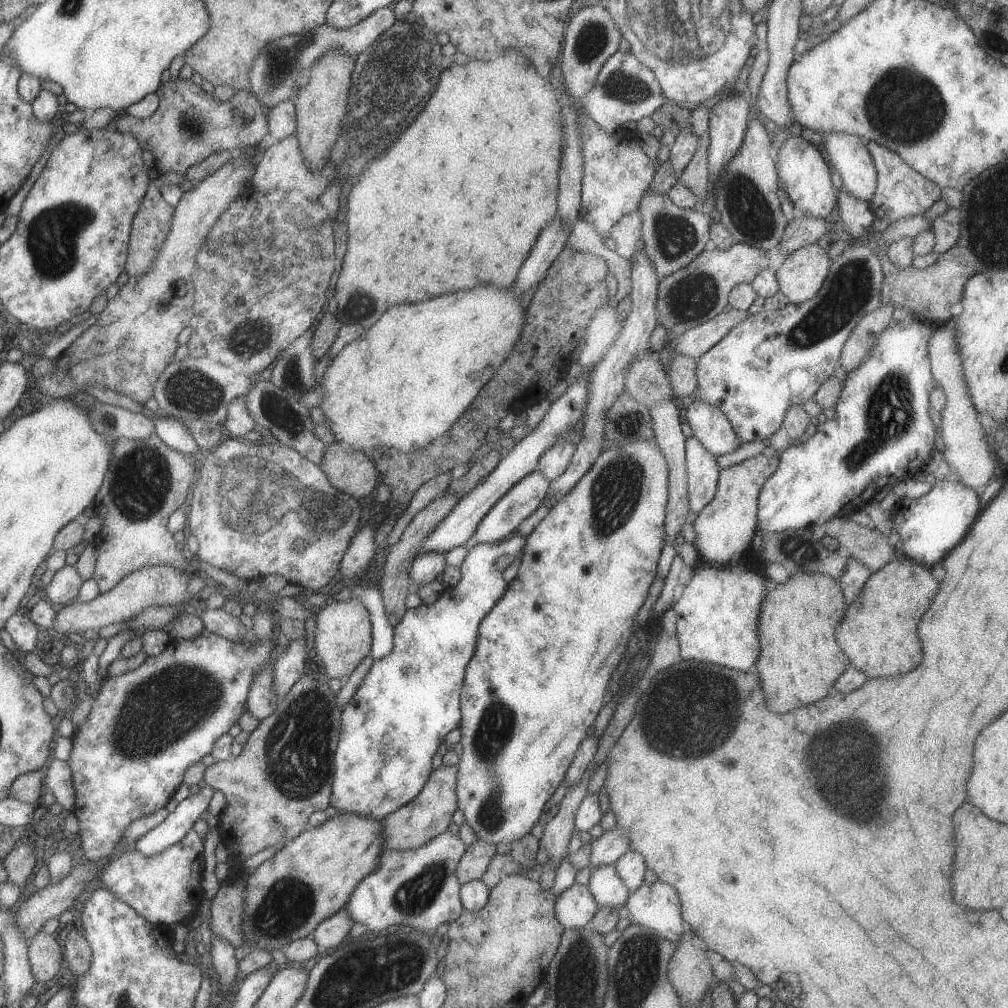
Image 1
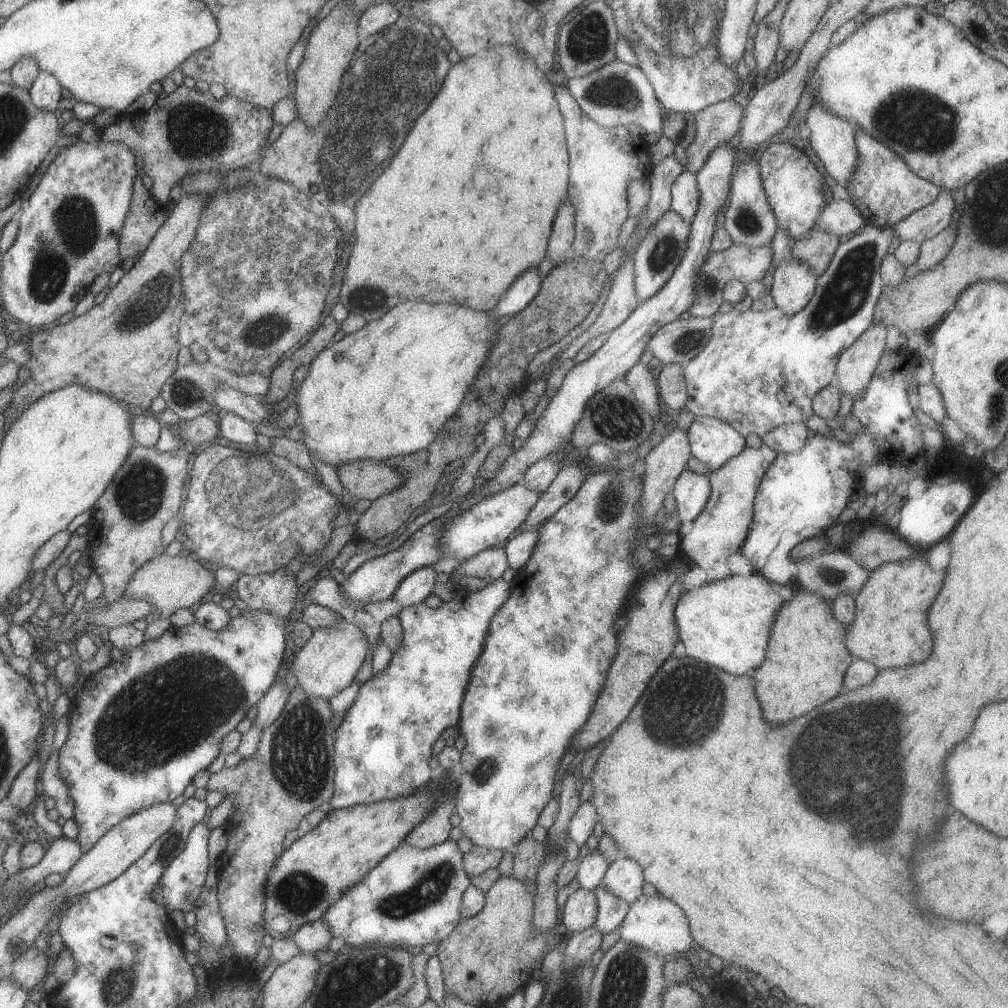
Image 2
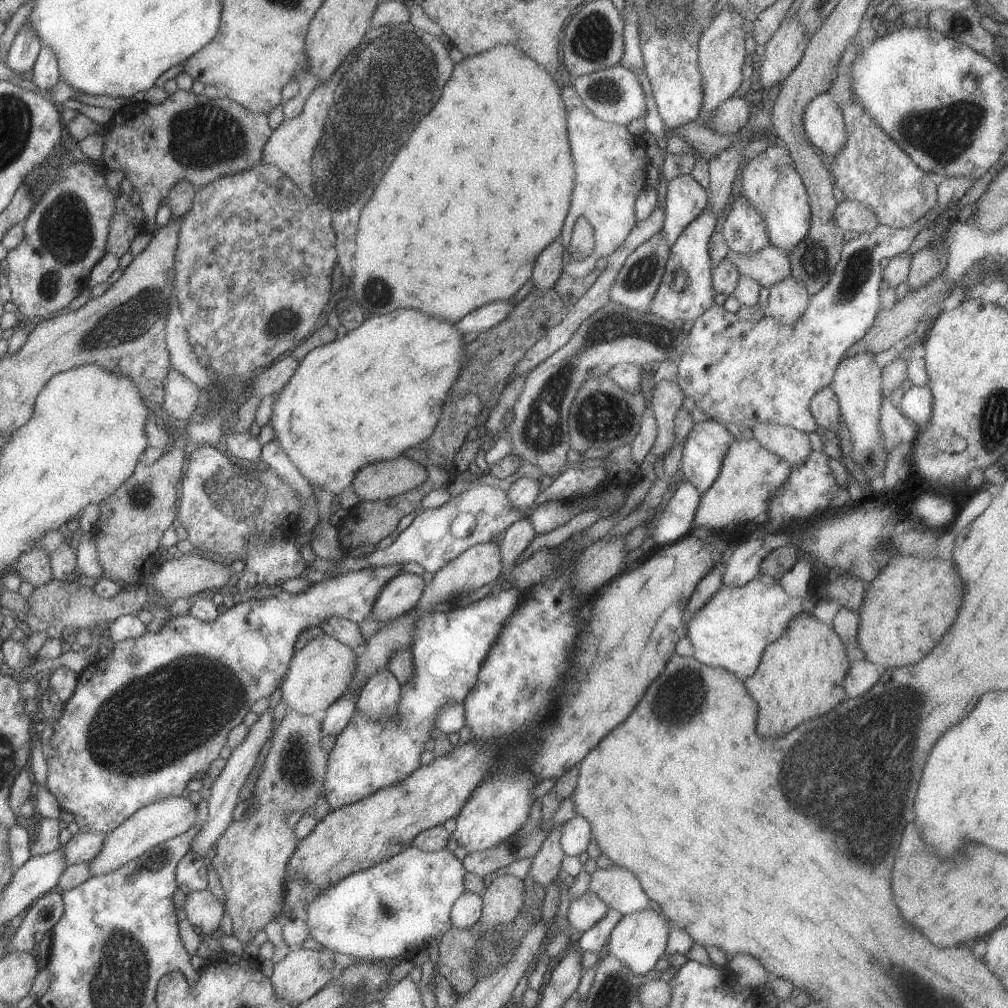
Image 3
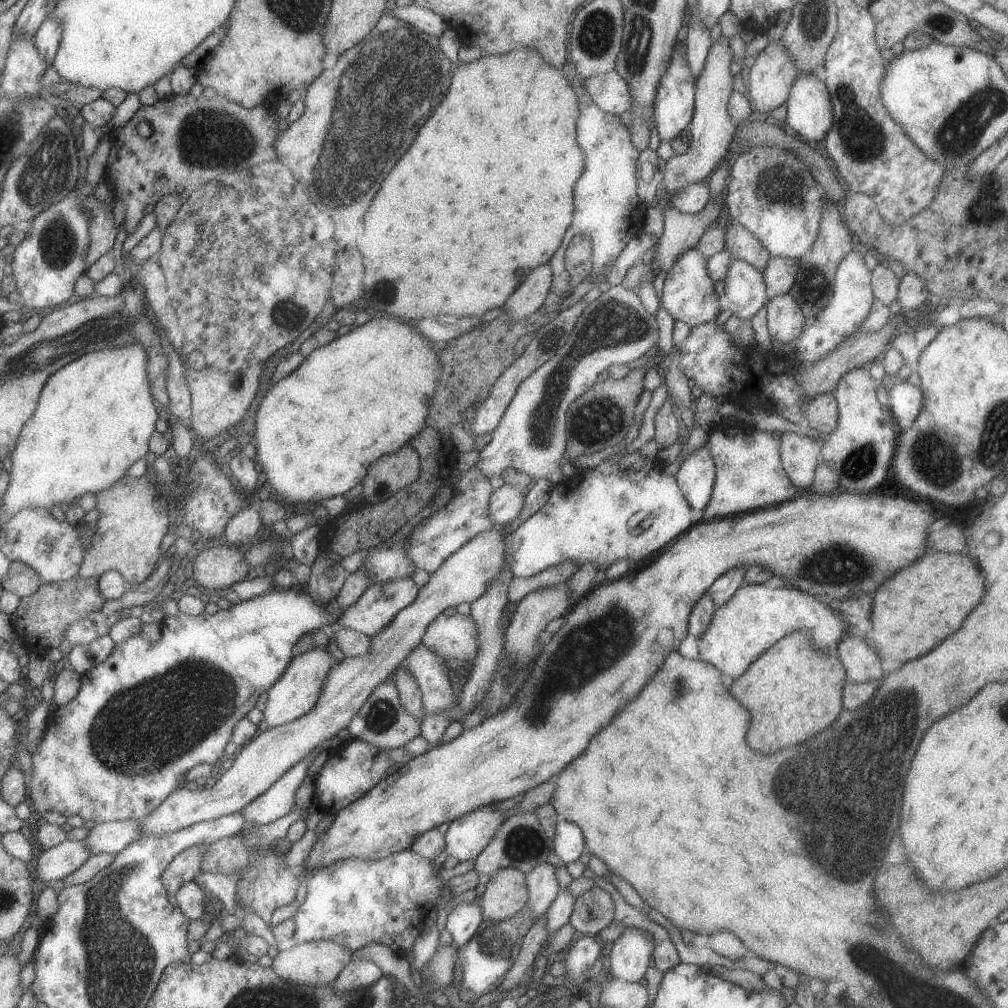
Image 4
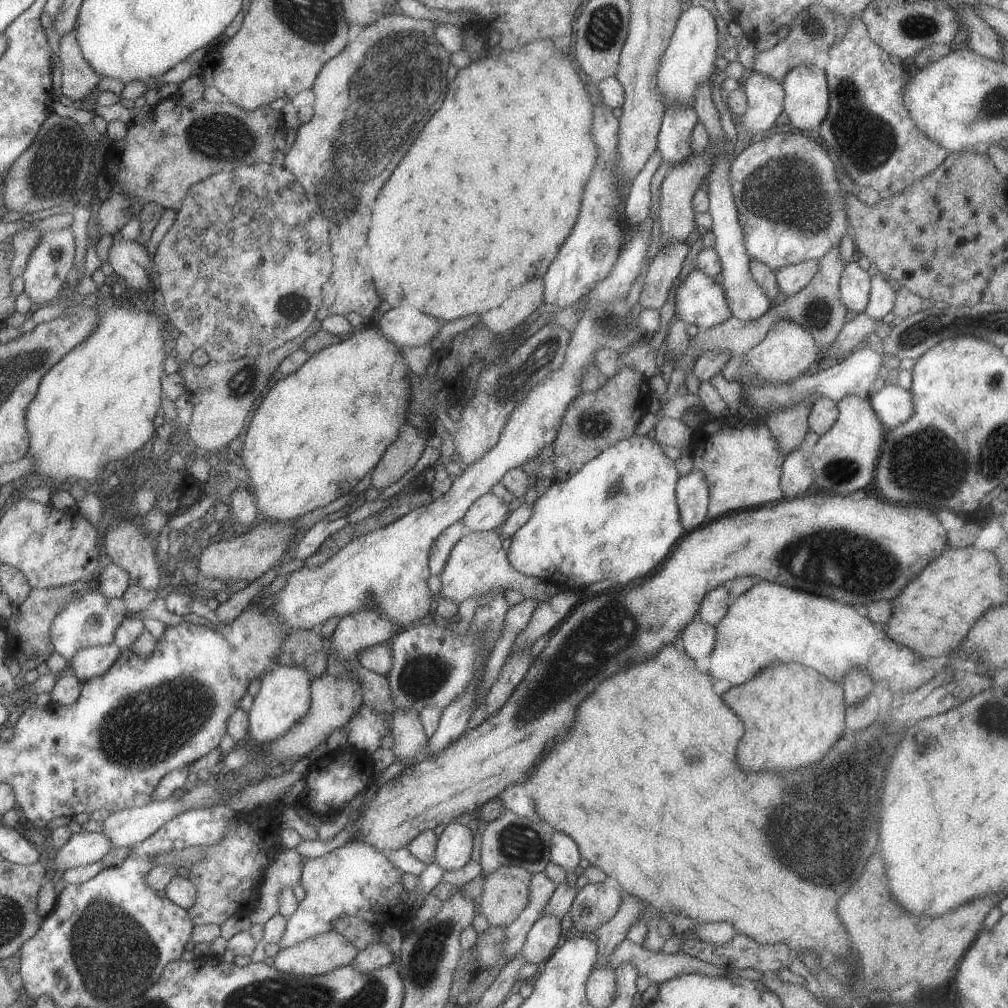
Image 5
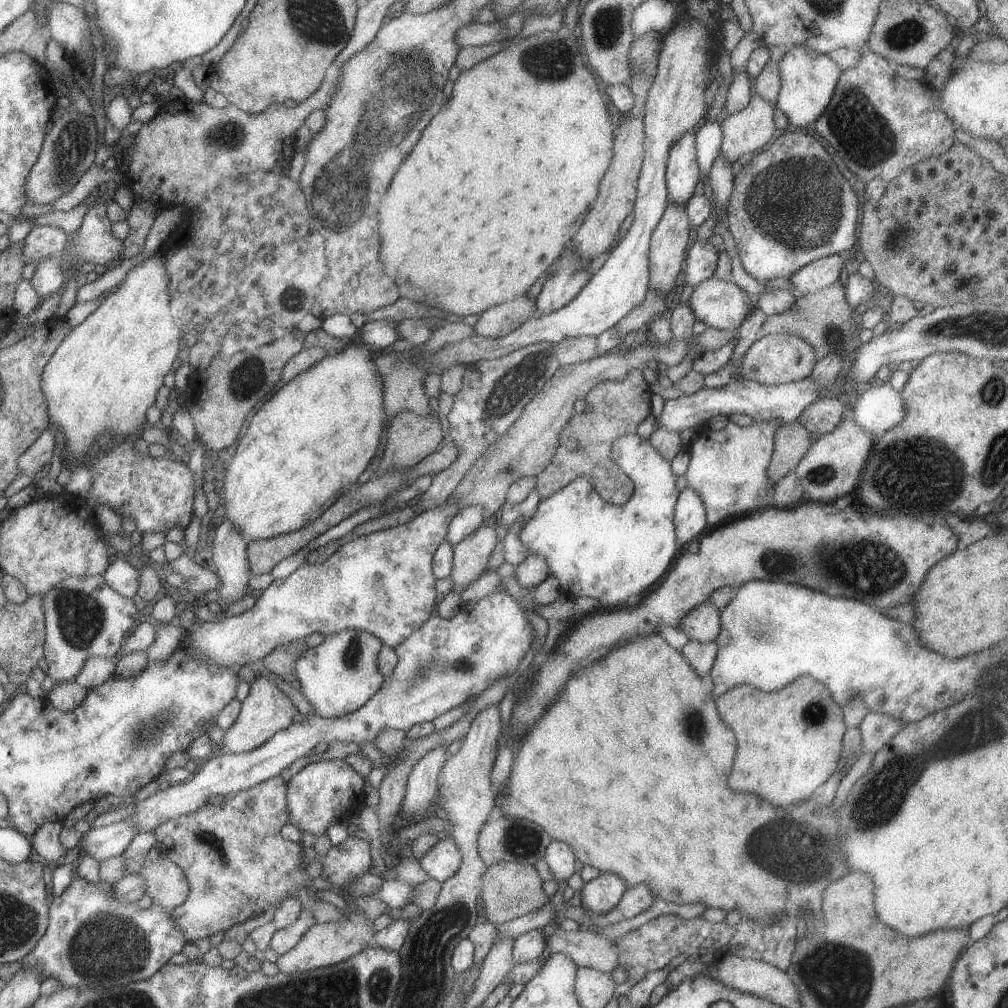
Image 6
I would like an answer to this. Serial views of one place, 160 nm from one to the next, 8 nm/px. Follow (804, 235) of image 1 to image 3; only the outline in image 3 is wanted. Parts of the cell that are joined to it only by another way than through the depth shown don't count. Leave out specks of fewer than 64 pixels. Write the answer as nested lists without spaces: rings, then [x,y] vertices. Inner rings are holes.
[[[844,200],[835,210],[836,223],[846,232],[857,232],[859,235],[870,232],[878,226],[876,214],[857,201]]]

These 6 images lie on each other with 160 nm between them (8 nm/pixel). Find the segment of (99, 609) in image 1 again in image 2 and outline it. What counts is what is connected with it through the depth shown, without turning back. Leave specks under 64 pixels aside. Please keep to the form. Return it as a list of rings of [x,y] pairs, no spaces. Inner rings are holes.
[[[181,553],[177,556],[160,554],[136,570],[136,574],[126,584],[123,598],[142,598],[156,614],[171,616],[178,608],[188,608],[203,598],[213,586],[218,586],[215,574],[206,570],[197,558]]]

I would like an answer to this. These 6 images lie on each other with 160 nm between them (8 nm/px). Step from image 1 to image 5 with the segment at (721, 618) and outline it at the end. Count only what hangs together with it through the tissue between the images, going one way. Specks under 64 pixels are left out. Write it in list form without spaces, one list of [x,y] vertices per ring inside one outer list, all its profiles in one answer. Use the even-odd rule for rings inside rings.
[[[758,579],[750,590],[731,601],[727,615],[715,629],[716,644],[704,666],[713,680],[724,678],[732,686],[744,684],[776,660],[815,668],[840,682],[850,667],[864,667],[874,682],[888,682],[889,691],[897,702],[900,695],[915,691],[932,679],[939,683],[958,674],[948,666],[940,672],[916,667],[916,662],[922,658],[906,645],[889,640],[885,628],[876,628],[862,609],[770,581]]]

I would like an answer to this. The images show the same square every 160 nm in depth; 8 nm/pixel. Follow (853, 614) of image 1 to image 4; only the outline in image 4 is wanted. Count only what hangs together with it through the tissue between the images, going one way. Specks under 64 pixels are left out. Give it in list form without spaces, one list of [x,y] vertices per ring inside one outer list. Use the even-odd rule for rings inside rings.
[[[926,552],[910,566],[884,580],[872,594],[870,620],[872,630],[861,634],[874,642],[876,654],[885,660],[895,658],[902,663],[924,656],[938,646],[946,636],[954,634],[970,608],[978,604],[984,592],[984,580],[978,566],[960,554]]]

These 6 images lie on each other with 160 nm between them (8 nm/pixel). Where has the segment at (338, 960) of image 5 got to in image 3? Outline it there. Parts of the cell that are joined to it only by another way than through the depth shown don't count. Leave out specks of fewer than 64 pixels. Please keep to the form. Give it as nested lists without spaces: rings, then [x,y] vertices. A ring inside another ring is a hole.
[[[299,946],[292,949],[284,960],[274,964],[270,980],[272,980],[276,996],[280,996],[280,998],[284,998],[284,1002],[296,1006],[312,999],[320,990],[323,990],[335,978],[338,967],[333,955],[325,948],[310,950]]]

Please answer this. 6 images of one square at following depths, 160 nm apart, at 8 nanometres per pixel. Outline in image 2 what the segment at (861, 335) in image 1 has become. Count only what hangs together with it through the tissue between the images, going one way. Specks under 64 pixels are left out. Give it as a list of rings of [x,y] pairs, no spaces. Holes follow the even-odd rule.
[[[873,324],[848,348],[839,358],[837,377],[835,383],[842,392],[856,400],[856,396],[864,396],[876,368],[878,362],[885,352],[886,337],[887,337],[886,324]]]

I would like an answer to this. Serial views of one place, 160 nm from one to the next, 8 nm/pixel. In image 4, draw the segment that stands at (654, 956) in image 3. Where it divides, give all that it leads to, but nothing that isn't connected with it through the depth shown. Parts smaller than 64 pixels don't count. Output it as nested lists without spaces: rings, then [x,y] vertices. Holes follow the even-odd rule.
[[[626,927],[613,942],[607,955],[606,969],[610,976],[638,983],[653,966],[655,938],[641,928]]]

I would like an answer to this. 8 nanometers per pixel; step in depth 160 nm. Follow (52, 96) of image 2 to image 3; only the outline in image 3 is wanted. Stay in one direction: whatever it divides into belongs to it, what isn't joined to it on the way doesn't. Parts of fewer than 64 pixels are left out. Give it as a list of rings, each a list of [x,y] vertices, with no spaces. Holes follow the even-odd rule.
[[[48,46],[40,48],[30,77],[36,88],[38,88],[36,93],[42,94],[46,100],[54,103],[54,100],[52,100],[52,88],[58,84],[58,80],[61,80],[61,77],[56,54]]]

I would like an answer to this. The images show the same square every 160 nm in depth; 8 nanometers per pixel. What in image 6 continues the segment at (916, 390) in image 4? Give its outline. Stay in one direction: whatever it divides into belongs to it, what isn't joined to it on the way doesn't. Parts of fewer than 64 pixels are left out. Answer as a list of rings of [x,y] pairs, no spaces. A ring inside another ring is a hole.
[[[873,381],[853,398],[852,419],[876,439],[902,422],[906,407],[901,393],[885,382]]]

